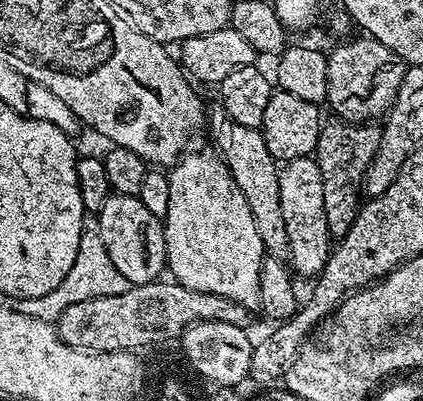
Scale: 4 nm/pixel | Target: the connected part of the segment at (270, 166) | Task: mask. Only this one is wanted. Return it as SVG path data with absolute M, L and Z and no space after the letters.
M219 106L213 107L207 117L206 124L216 135L214 148L223 156L224 164L232 171L234 182L238 182L238 190L246 197L250 206L250 214L254 214L254 226L258 226L258 238L262 238L262 246L269 256L281 258L288 255L288 239L286 226L282 222L282 206L280 205L280 168L277 160L266 150L264 136L258 128L242 126L234 122L230 114Z

